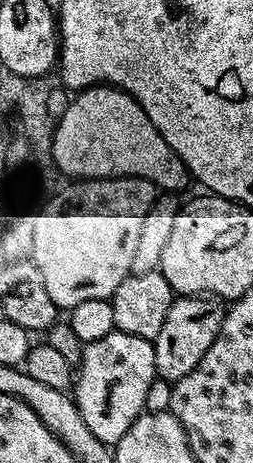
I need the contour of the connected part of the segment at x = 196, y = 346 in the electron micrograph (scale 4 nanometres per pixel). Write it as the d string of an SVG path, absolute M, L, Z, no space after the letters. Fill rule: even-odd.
M175 297L172 308L168 308L168 316L164 316L164 325L152 340L156 356L154 369L157 377L165 378L167 382L173 384L188 376L188 372L192 372L192 368L200 364L204 352L208 352L208 348L212 348L212 344L218 339L223 317L223 303L213 297Z

